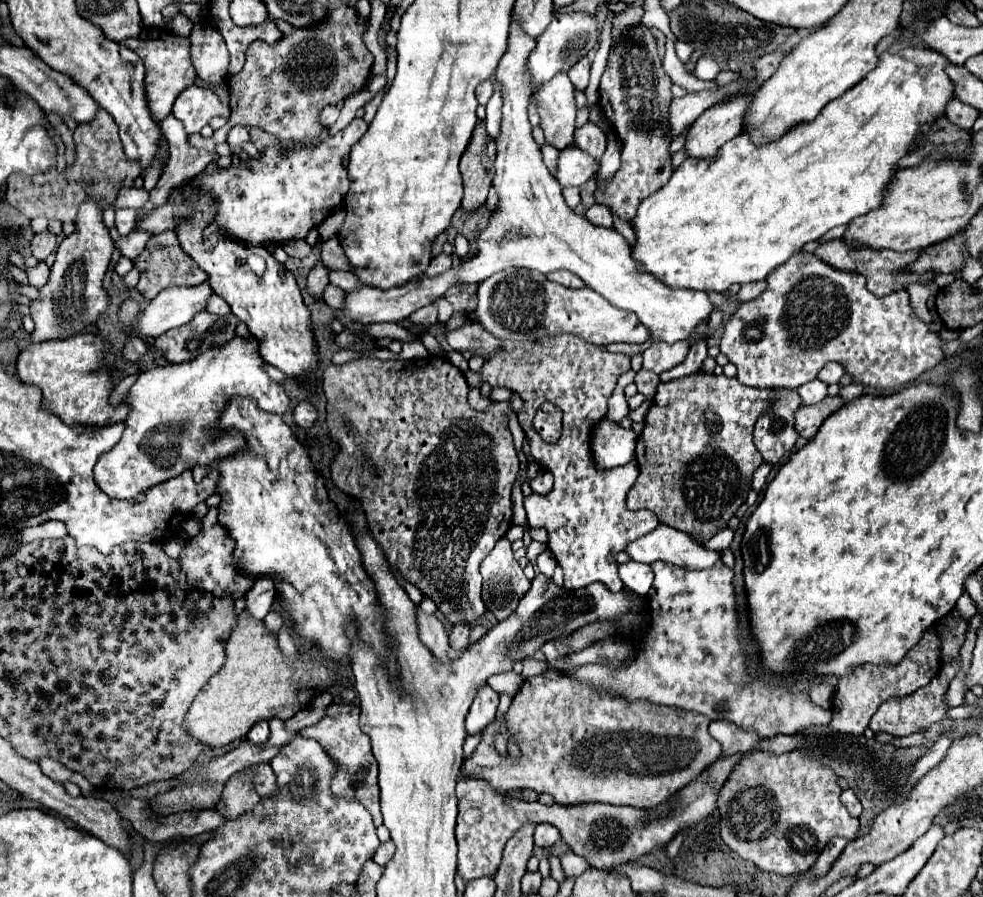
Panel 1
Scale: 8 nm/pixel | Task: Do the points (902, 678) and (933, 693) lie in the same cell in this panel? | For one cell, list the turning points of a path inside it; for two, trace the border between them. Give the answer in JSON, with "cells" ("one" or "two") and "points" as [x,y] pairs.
{"cells":"two","points":[[877,709],[889,699],[907,699],[907,697],[911,696],[911,693],[916,693],[917,689],[928,685],[931,679],[939,672],[942,664]]}

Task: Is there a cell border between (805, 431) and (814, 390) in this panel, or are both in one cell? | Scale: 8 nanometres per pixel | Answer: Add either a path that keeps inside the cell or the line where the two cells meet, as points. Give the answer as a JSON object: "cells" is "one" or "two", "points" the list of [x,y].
{"cells":"two","points":[[802,406],[816,405],[817,403],[819,403],[819,401],[822,401],[826,396],[828,396]]}

